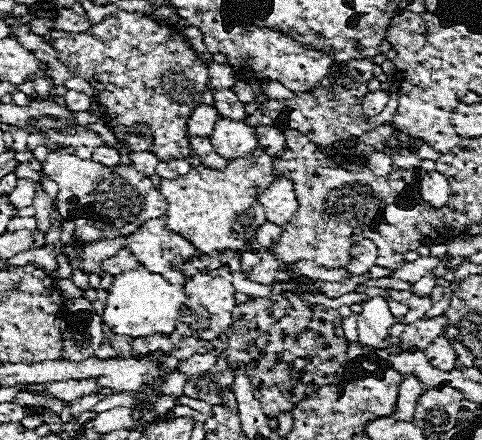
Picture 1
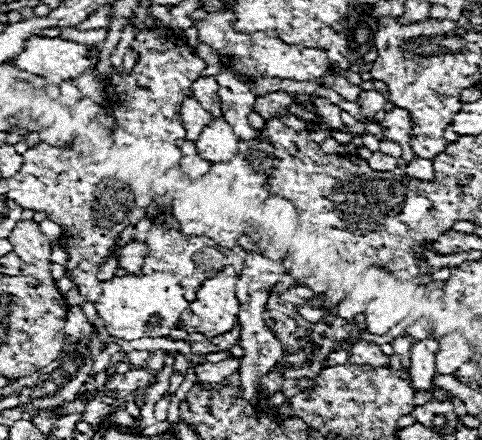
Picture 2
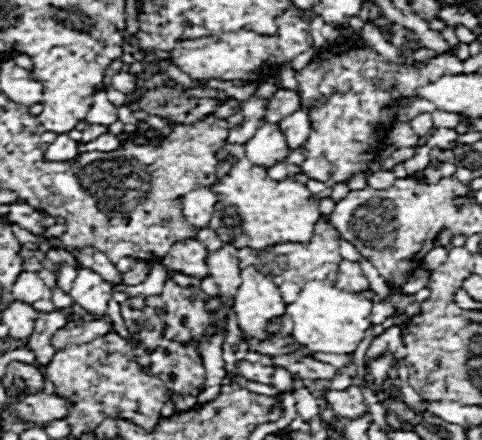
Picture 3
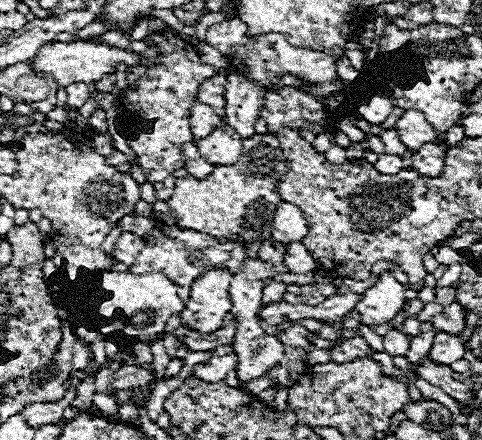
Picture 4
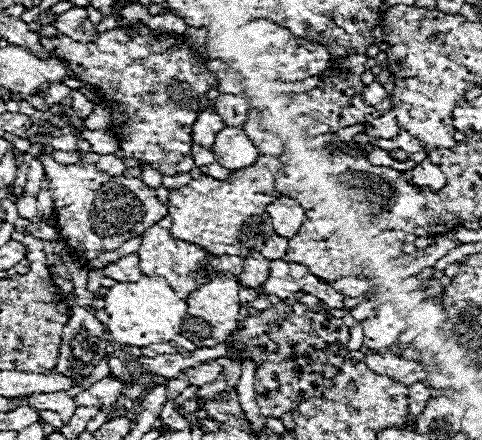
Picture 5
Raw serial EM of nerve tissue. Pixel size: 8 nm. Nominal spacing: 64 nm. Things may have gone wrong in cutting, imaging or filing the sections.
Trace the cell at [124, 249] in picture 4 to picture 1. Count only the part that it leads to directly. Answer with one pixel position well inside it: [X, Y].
[124, 261]

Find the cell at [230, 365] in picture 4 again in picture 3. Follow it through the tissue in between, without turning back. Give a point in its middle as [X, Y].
[264, 375]

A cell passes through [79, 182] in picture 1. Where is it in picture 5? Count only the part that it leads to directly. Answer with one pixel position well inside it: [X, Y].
[95, 213]

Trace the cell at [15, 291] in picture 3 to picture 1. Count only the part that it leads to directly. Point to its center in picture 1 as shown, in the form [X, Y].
[418, 336]

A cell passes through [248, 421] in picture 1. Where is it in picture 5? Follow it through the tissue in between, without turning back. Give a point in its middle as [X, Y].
[246, 387]

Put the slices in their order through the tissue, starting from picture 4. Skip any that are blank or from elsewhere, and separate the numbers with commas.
4, 2, 3, 5, 1

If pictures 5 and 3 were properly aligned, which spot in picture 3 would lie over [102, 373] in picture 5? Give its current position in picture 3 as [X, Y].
[359, 386]

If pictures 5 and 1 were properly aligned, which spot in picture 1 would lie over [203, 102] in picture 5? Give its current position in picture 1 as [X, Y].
[198, 94]

